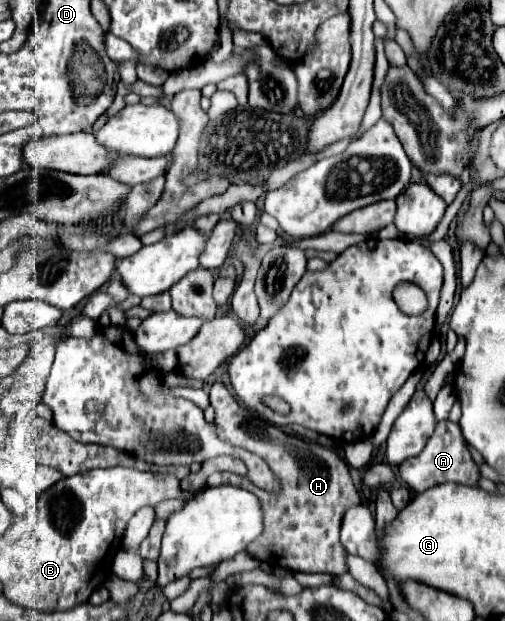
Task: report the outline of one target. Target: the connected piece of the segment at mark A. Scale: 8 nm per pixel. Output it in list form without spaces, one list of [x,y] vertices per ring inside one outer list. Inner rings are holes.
[[[438,422],[436,430],[430,436],[430,440],[426,442],[424,450],[418,456],[408,458],[406,462],[400,464],[400,478],[414,492],[424,492],[442,482],[458,482],[458,484],[468,484],[468,486],[478,488],[480,470],[468,452],[466,440],[460,434],[460,426],[454,422]]]

